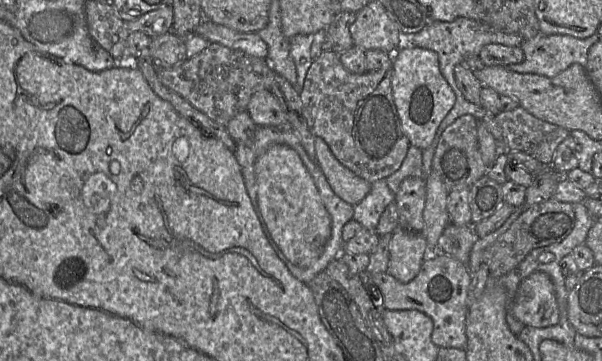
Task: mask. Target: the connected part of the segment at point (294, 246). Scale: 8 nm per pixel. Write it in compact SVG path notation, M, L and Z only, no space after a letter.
M287 145L269 146L254 162L260 222L285 258L293 265L308 268L322 254L331 235L331 218L325 209L314 181L297 152Z

